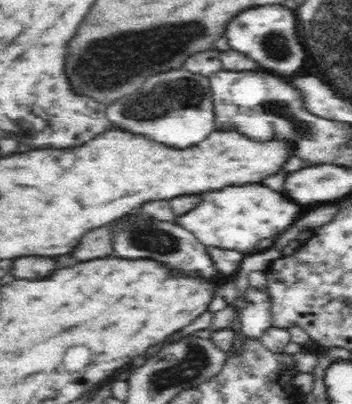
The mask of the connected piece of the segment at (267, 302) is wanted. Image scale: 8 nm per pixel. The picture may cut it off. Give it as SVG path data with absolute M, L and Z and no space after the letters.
M251 287L245 291L243 297L247 305L239 310L241 324L239 331L245 335L245 338L260 341L262 333L272 326L271 299L267 297L267 293Z

